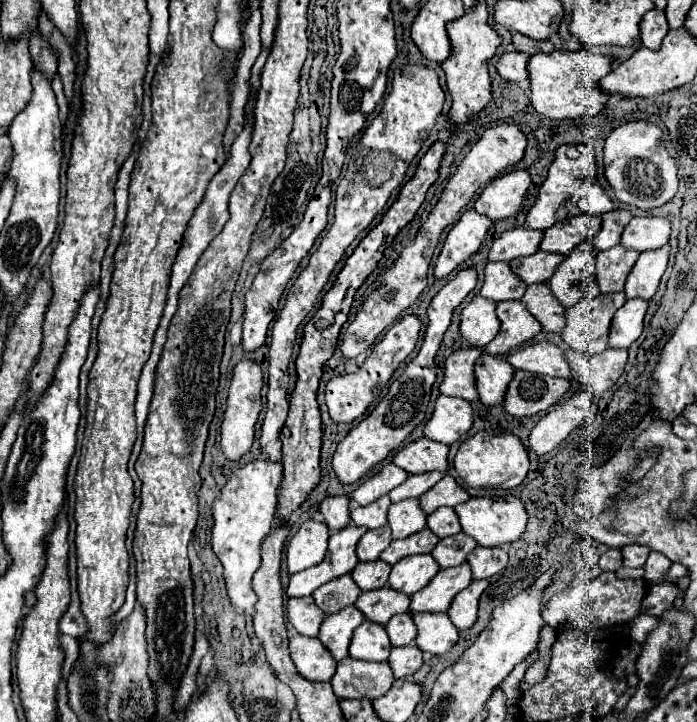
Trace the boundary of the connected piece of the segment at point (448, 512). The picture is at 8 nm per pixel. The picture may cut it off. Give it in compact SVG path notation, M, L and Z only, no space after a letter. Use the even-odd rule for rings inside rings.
M440 507L432 515L428 515L428 529L440 539L462 531L462 527L458 523L458 515L450 507Z

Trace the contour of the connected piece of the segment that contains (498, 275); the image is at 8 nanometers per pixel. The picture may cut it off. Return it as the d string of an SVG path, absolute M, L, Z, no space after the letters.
M488 263L484 269L484 285L480 289L480 295L500 303L500 301L512 301L520 299L526 291L526 283L516 279L516 275L510 271L508 263Z

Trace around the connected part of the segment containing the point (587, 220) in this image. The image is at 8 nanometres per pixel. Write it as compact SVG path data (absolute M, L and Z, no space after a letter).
M576 215L566 221L556 223L552 229L544 231L544 239L540 243L542 251L568 255L578 243L592 239L600 231L602 219L594 215Z

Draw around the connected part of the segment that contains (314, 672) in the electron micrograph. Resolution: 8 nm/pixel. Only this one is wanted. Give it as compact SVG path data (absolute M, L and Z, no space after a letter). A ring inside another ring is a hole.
M292 635L290 655L298 673L308 681L330 681L336 671L336 661L330 651L322 647L320 639Z

